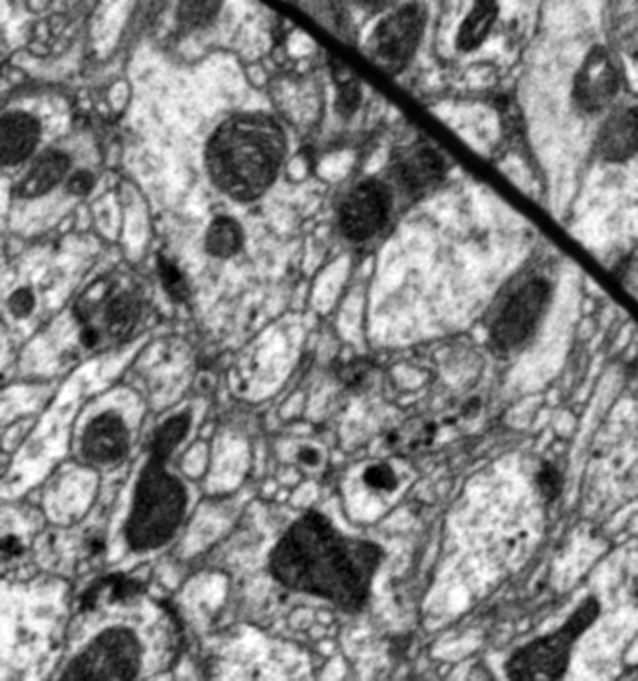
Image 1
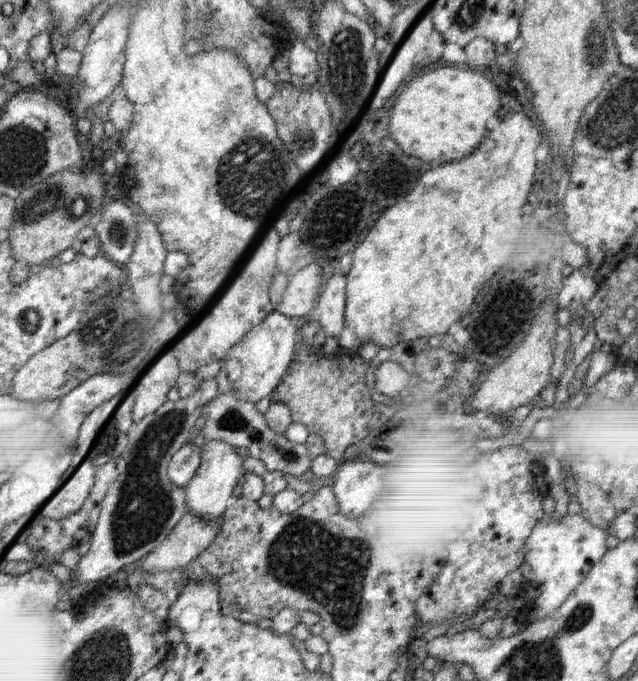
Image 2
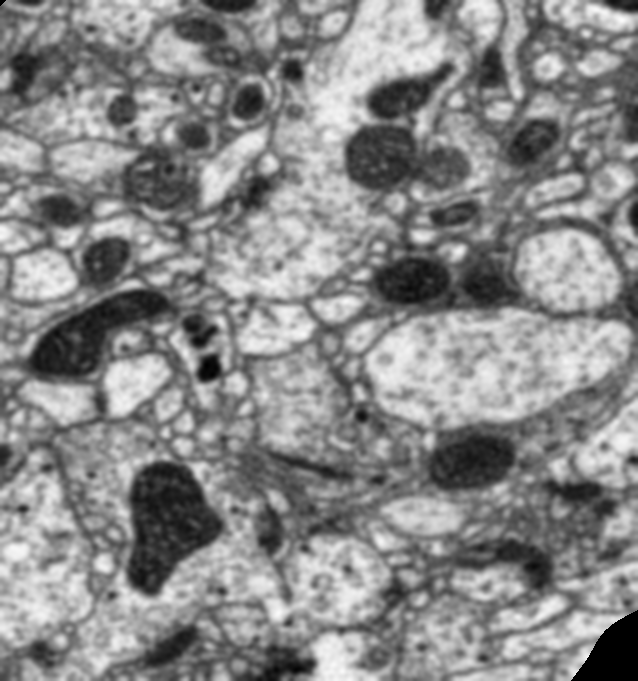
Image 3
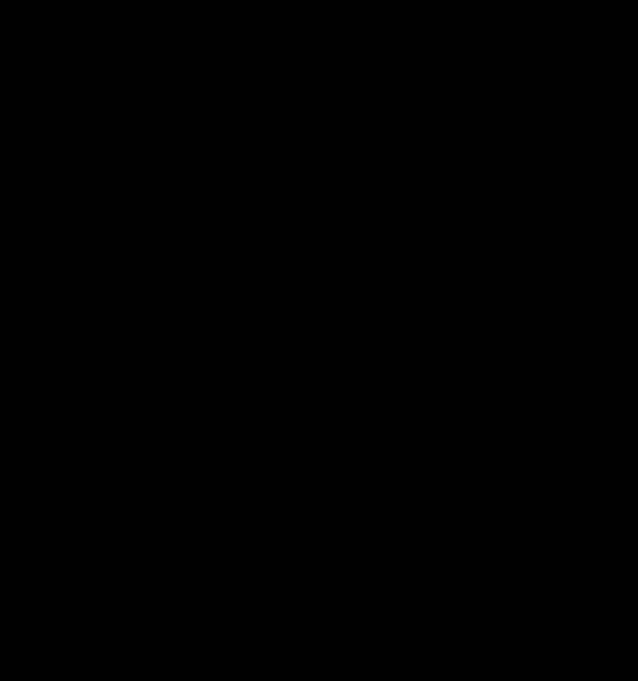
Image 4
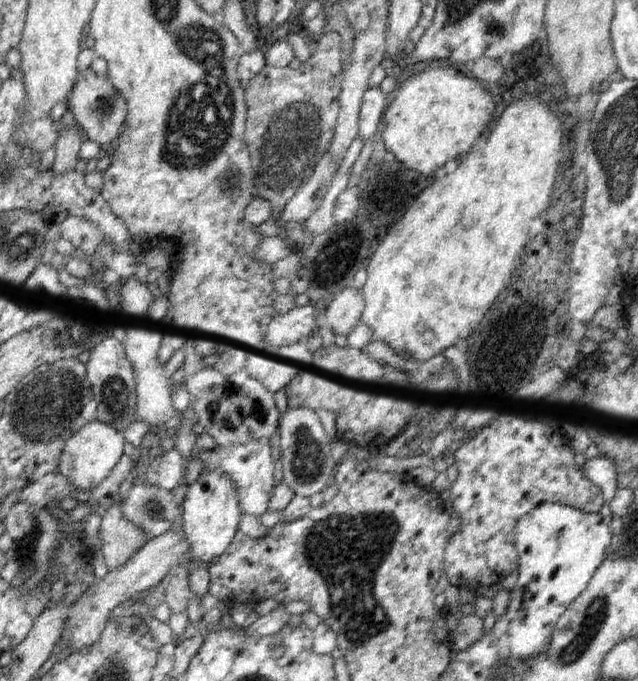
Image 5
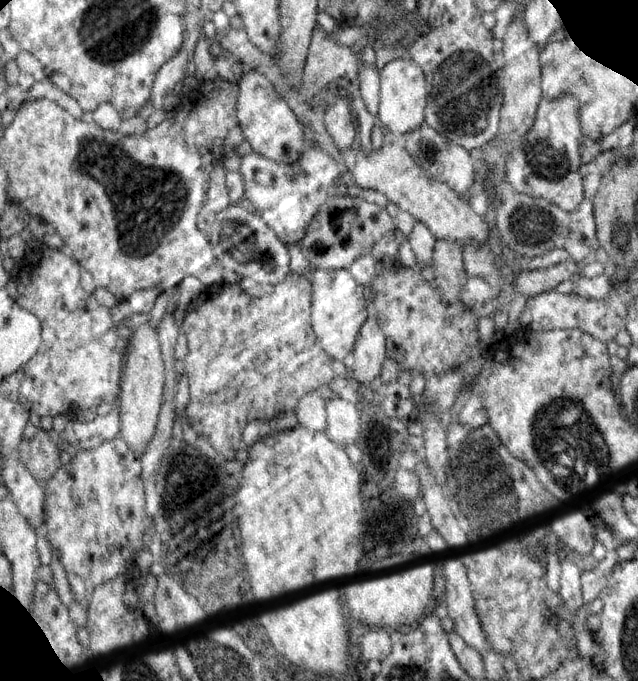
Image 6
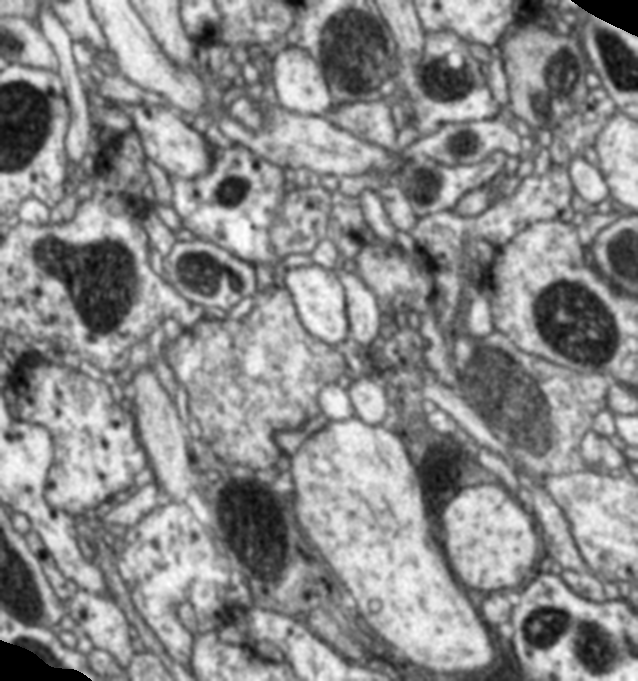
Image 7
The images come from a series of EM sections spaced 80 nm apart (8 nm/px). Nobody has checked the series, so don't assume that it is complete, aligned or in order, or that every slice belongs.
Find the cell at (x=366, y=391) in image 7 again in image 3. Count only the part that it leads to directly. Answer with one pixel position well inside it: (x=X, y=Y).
(x=358, y=337)

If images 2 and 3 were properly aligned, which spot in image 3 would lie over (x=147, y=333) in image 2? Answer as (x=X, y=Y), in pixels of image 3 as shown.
(x=198, y=198)

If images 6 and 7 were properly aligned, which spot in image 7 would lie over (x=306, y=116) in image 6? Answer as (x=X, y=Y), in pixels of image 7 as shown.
(x=216, y=133)

